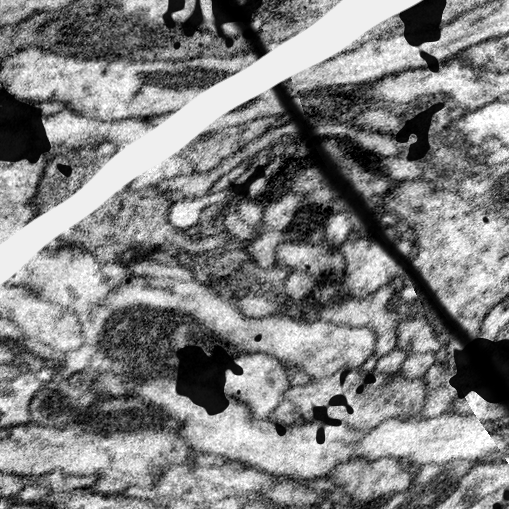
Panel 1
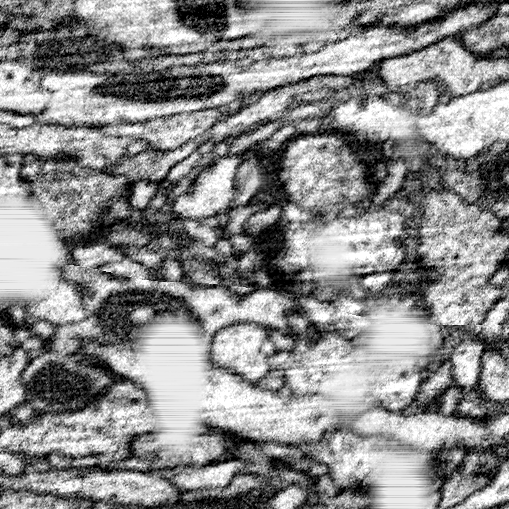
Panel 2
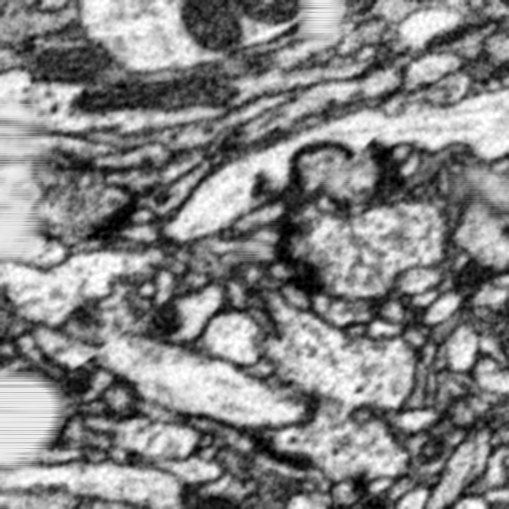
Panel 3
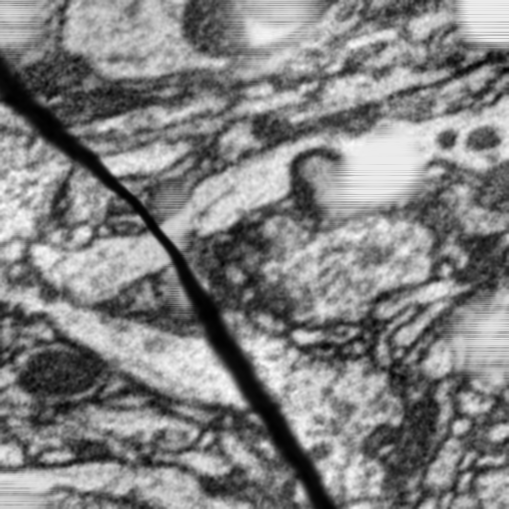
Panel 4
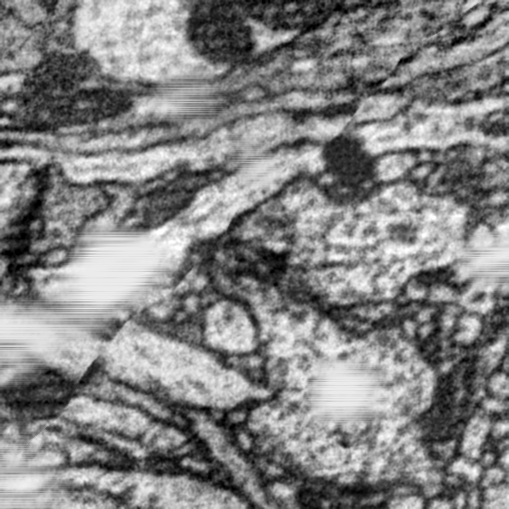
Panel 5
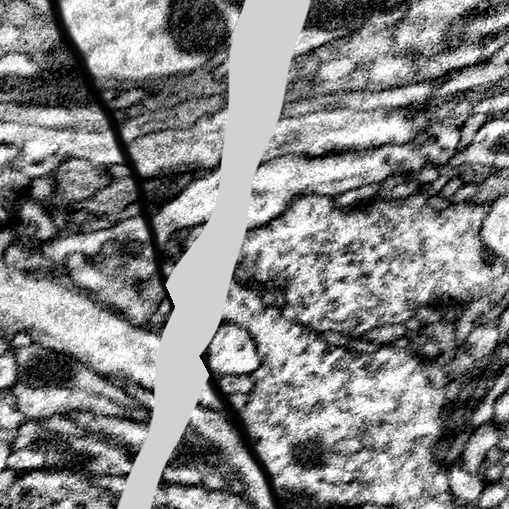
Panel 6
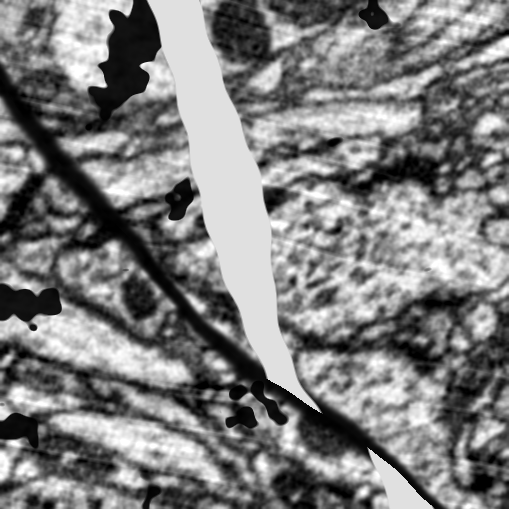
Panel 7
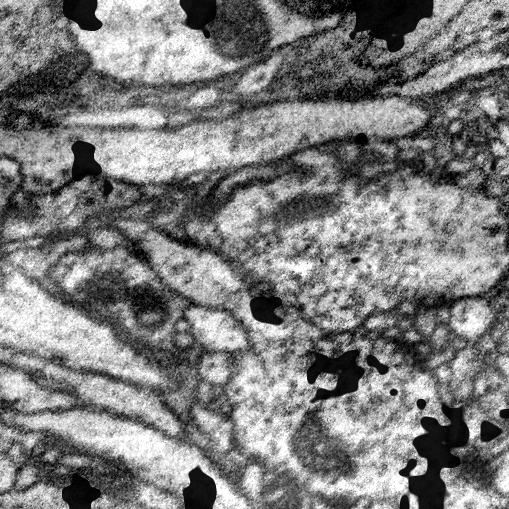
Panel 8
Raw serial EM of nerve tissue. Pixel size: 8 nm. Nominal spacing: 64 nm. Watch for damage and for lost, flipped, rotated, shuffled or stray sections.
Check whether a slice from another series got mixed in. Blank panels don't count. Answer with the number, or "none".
none

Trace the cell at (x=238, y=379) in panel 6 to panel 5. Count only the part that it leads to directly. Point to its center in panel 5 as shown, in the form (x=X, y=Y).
(x=248, y=363)

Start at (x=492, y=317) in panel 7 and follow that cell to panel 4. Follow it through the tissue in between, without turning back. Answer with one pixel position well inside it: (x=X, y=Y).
(x=438, y=361)

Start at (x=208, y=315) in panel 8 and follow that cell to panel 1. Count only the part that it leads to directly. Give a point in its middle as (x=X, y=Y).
(x=259, y=381)

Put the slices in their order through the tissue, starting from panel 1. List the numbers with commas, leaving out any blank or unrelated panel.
1, 2, 3, 4, 5, 6, 7, 8

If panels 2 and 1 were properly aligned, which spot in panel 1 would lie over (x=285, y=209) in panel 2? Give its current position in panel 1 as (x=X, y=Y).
(x=337, y=218)

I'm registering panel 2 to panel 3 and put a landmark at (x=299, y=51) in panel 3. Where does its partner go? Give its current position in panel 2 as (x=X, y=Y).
(x=292, y=43)

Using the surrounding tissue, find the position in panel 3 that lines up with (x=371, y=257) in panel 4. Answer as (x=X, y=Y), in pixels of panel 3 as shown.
(x=398, y=238)

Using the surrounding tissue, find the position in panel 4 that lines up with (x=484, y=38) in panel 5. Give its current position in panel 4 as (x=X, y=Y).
(x=466, y=54)

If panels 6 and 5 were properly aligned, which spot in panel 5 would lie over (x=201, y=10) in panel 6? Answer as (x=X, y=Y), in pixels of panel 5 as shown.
(x=228, y=21)

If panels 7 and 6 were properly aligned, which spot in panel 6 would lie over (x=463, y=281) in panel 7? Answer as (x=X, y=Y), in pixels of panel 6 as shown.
(x=471, y=291)

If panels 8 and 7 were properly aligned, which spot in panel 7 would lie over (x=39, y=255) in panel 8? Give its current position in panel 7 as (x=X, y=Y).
(x=36, y=246)

